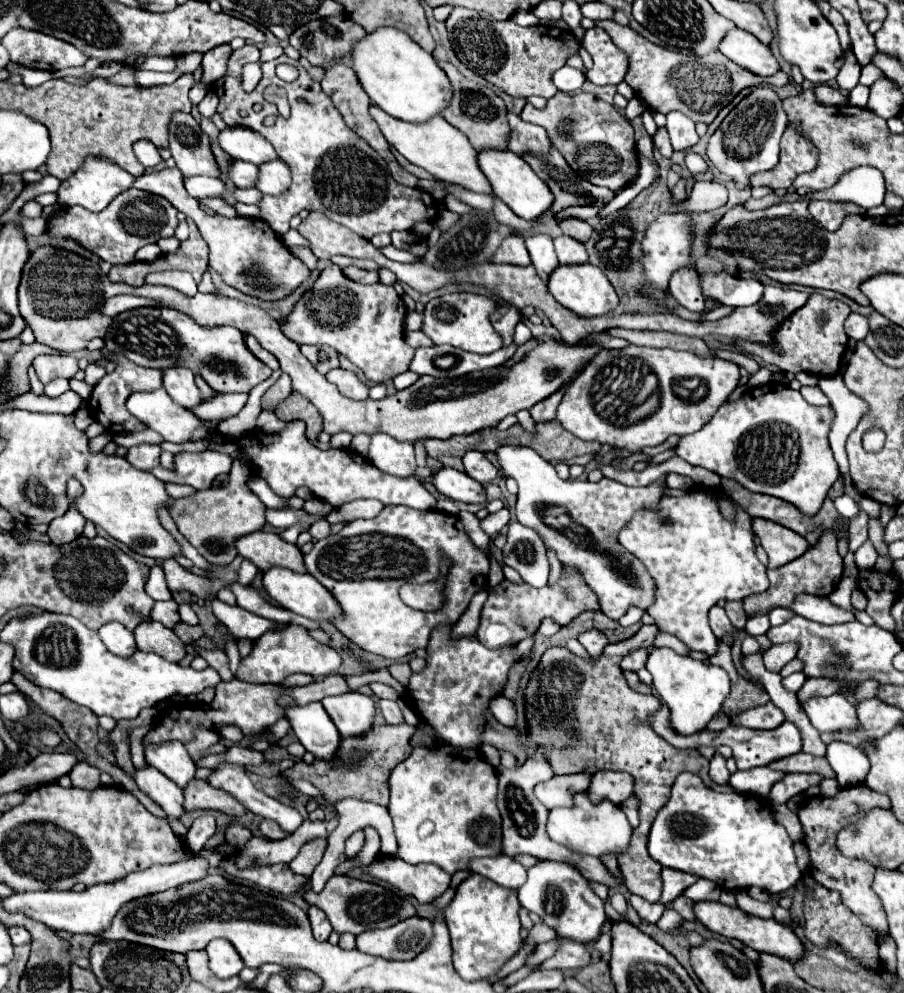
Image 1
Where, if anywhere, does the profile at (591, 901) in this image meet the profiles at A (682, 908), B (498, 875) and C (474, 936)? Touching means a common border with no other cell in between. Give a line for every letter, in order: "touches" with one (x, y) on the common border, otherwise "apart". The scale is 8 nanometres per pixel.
A: apart
B: touches (524, 881)
C: touches (517, 898)

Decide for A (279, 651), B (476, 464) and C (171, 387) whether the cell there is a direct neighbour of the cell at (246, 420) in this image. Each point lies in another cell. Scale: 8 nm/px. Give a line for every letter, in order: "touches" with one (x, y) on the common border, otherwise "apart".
A: apart
B: apart
C: apart

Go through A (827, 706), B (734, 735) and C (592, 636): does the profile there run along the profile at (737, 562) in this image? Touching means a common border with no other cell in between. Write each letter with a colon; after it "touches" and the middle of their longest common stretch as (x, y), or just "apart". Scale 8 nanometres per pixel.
A: apart
B: apart
C: apart

